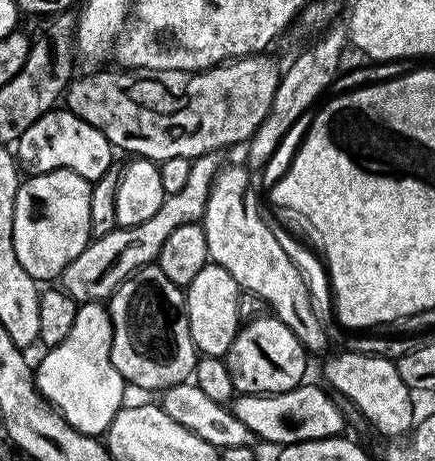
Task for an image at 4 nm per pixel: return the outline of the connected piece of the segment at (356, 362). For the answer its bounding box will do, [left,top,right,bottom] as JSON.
[324,351,415,439]

